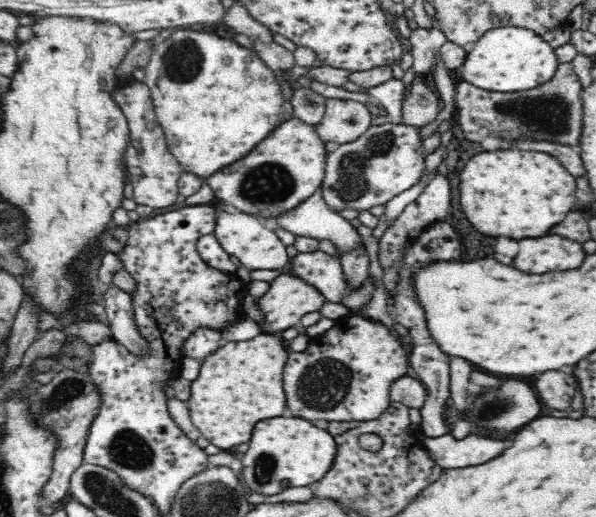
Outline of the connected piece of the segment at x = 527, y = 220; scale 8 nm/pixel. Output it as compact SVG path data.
M494 151L478 153L464 165L460 173L460 205L466 213L466 219L488 237L508 237L508 239L526 239L526 237L544 237L554 225L564 221L576 203L574 197L576 181L574 177L546 153L534 151Z

